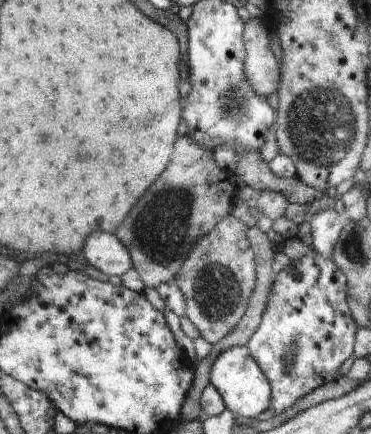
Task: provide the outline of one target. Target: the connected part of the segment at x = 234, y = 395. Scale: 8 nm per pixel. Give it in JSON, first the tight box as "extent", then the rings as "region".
{"extent":[210,347,271,418],"region":[[[233,347],[225,350],[210,368],[210,384],[218,390],[226,404],[226,410],[245,418],[257,418],[269,409],[271,388],[267,378],[251,357],[247,347]]]}

